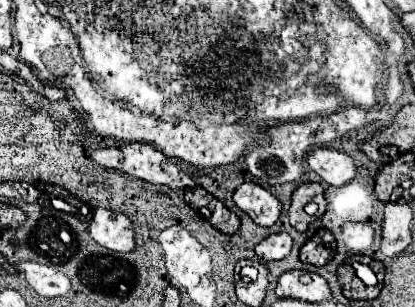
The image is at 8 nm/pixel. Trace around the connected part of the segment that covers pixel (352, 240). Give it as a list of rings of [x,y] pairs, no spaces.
[[[346,222],[342,226],[342,238],[352,252],[366,252],[374,244],[376,232],[368,222]]]

